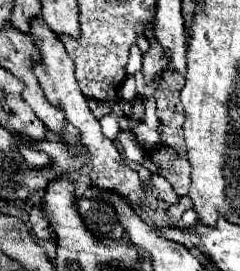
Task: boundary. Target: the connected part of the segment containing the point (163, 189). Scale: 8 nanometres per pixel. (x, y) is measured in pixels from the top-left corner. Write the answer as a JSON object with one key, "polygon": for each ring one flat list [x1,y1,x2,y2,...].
{"polygon":[[152,175,152,185,150,185,150,187,152,187,152,189,158,193,158,197,164,199,168,205,174,205,174,203,180,201,180,197,174,193,172,185,170,185,164,177,160,177,160,175]]}

